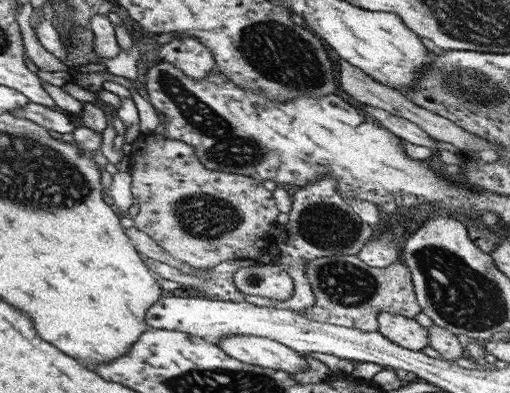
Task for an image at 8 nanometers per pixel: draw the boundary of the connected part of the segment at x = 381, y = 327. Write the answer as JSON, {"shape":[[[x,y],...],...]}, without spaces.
{"shape":[[[396,313],[378,314],[378,331],[386,339],[410,351],[422,351],[430,344],[428,329],[414,319]]]}

